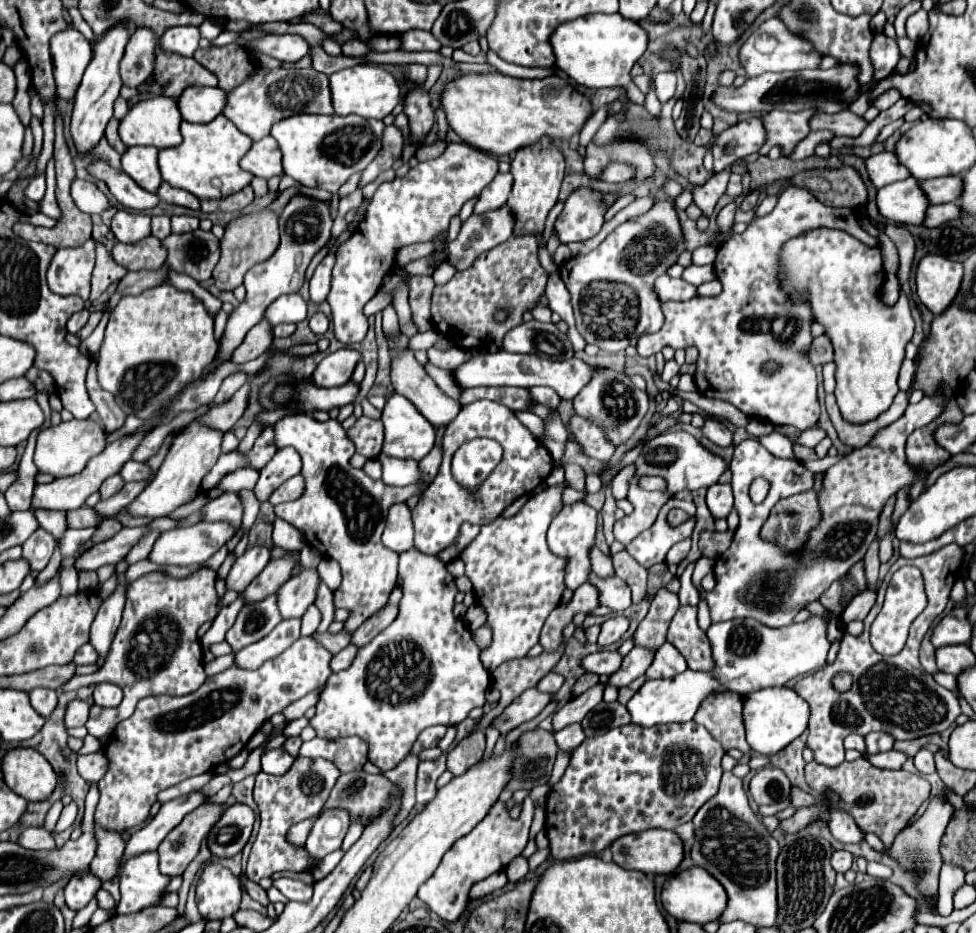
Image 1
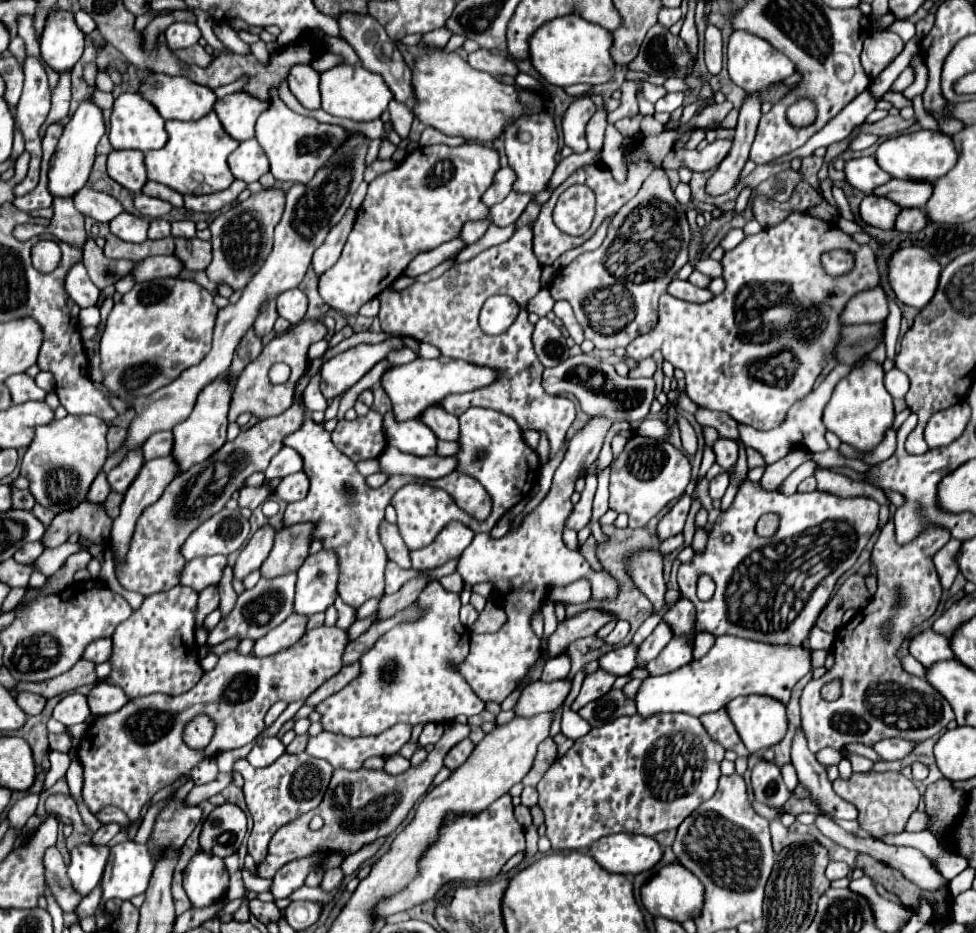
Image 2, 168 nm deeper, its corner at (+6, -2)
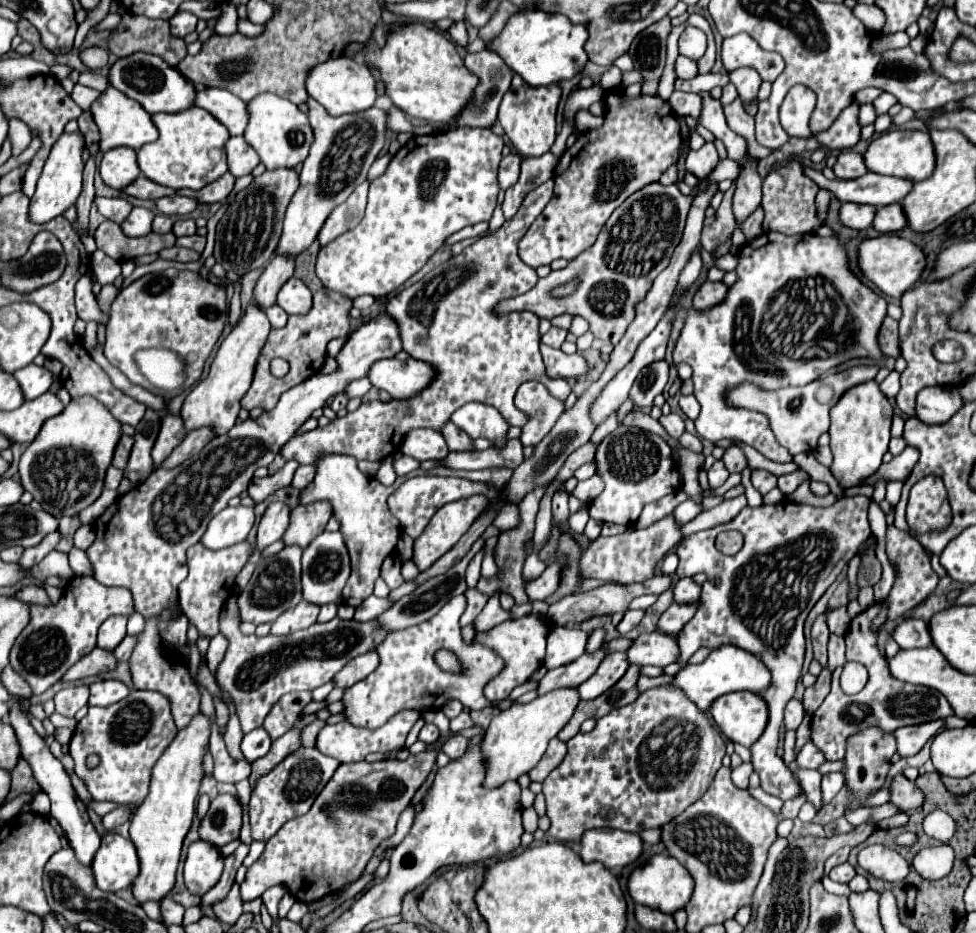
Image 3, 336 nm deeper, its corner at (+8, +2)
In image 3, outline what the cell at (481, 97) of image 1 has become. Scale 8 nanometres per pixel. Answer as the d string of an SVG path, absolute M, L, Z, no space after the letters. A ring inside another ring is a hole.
M420 23L394 27L388 33L384 47L368 41L362 55L370 67L380 71L386 95L392 99L392 103L410 117L426 119L428 123L448 123L456 119L468 107L480 83L480 79L464 65L456 45L436 29Z

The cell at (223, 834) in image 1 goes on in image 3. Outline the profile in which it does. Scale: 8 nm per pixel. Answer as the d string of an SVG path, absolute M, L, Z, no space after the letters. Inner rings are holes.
M218 795L204 819L200 821L198 833L202 841L208 841L216 847L224 847L230 841L236 841L242 827L242 807L232 795Z

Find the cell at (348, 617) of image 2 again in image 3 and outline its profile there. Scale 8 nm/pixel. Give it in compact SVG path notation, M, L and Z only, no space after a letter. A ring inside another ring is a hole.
M370 595L364 605L356 607L356 613L354 613L354 619L356 621L370 621L374 619L376 615L380 615L384 609L388 609L388 605L392 605L390 599L378 599L376 595Z

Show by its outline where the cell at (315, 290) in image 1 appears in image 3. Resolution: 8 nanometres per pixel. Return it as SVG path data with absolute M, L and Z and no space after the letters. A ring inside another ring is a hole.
M368 183L358 185L352 191L352 195L342 205L338 205L336 211L330 213L330 217L324 223L320 237L318 237L320 247L326 247L336 237L340 237L342 233L350 231L352 227L356 227L360 223L360 219L364 217L364 209L366 209L366 193L368 193Z

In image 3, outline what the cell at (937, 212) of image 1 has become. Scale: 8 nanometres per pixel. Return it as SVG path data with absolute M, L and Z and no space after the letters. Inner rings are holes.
M900 203L896 205L886 205L886 207L880 207L876 211L876 219L874 219L874 229L880 231L880 233L894 233L894 231L900 231L908 225L906 221L906 213L902 209Z

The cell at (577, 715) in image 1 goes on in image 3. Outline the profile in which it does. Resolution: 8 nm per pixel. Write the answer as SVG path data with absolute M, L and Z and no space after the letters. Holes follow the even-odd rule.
M612 653L604 657L596 673L578 687L580 699L596 699L604 691L608 691L626 673L626 669L628 661L624 661L624 653Z

